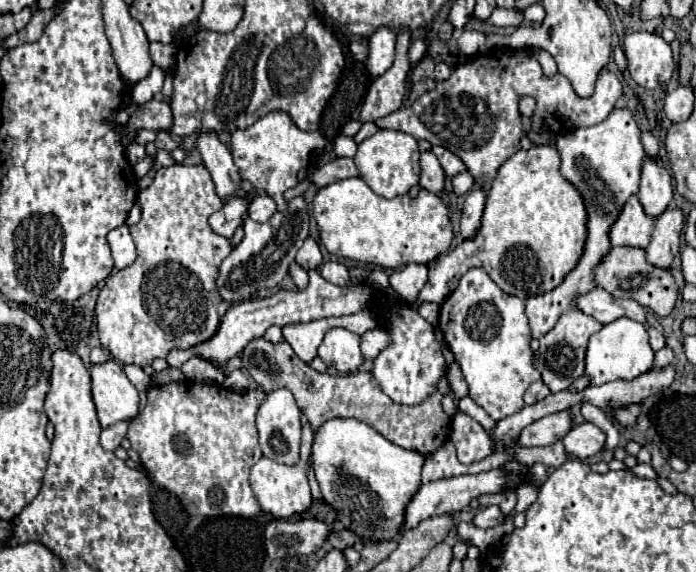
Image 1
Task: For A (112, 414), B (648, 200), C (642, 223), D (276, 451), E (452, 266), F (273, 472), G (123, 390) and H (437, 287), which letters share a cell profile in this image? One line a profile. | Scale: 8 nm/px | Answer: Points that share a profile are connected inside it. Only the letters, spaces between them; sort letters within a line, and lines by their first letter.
A G
B
C
D
E H
F

